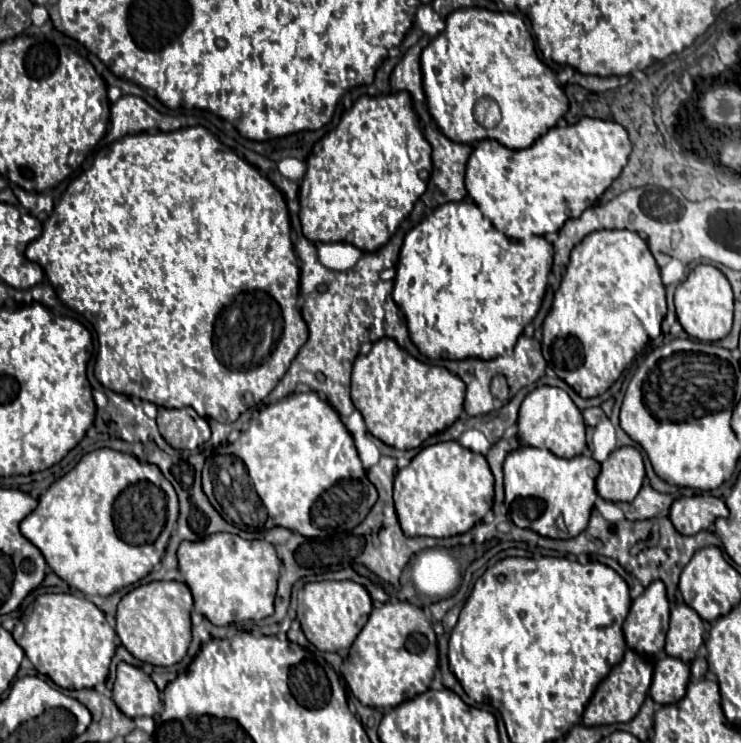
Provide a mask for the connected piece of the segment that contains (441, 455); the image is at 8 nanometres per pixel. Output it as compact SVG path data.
M457 441L435 443L421 449L395 477L395 509L407 537L453 537L469 531L490 508L494 476L481 453L461 447Z

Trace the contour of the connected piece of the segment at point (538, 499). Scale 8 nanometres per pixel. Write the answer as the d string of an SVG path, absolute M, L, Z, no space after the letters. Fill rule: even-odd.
M523 445L517 451L511 451L505 457L505 505L509 509L511 521L521 527L535 531L541 537L577 537L585 531L591 509L597 499L595 479L601 471L601 465L587 455L577 455L573 459L555 457L549 449L537 449ZM563 515L567 533L555 529L555 517Z

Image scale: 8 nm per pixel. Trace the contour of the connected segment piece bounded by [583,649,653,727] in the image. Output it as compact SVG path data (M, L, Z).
M629 649L625 653L623 661L617 663L613 667L613 671L597 687L593 699L585 707L583 723L587 727L597 727L597 725L613 725L613 723L631 721L637 715L641 703L647 697L647 691L649 691L649 685L651 685L651 675L653 675L653 663L645 661L641 655L637 655L635 651Z

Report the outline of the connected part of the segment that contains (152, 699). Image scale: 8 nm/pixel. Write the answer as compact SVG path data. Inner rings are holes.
M119 663L113 685L113 703L131 719L153 717L161 705L161 697L157 685L143 669L129 663Z

